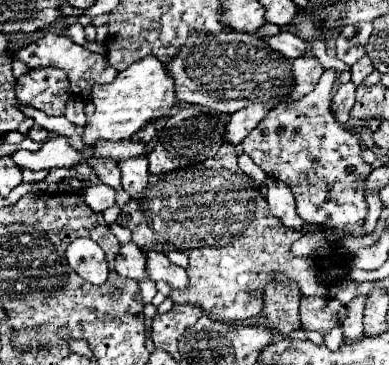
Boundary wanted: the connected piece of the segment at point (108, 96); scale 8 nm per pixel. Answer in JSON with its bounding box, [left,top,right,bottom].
[81,56,177,146]

